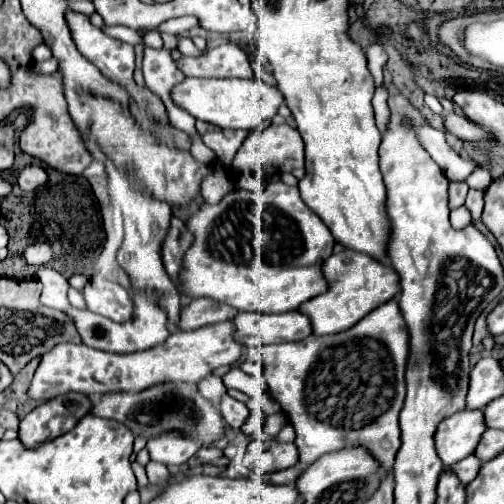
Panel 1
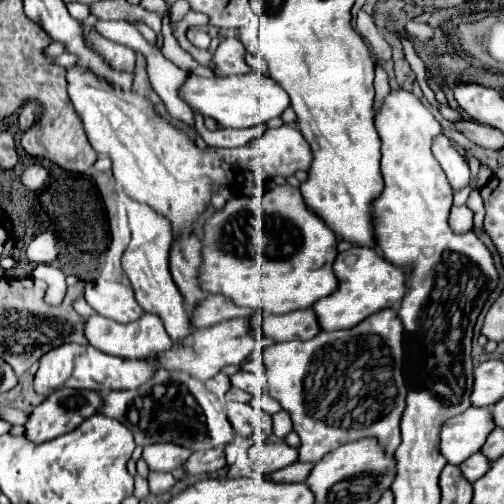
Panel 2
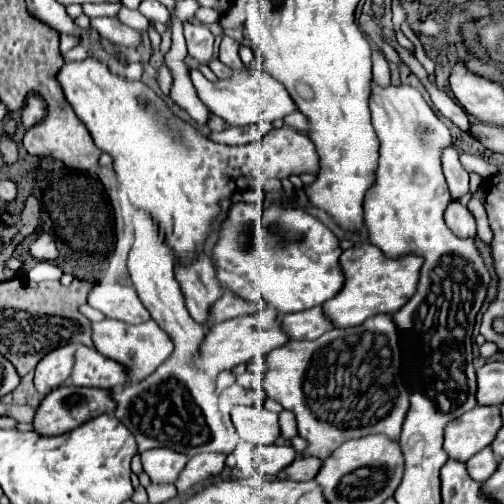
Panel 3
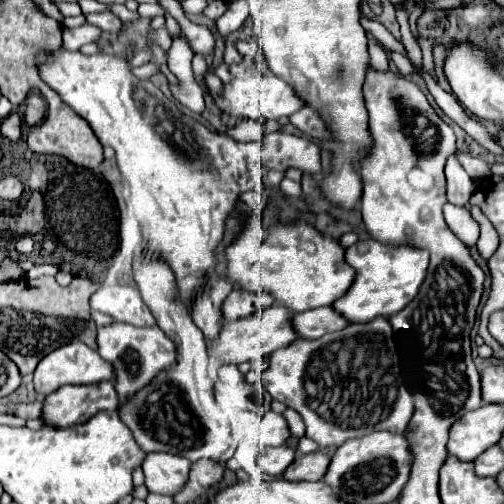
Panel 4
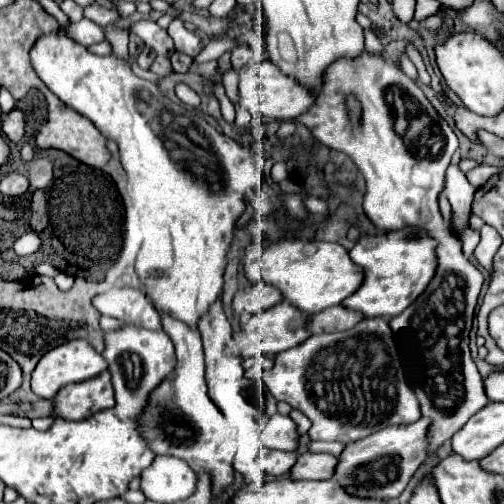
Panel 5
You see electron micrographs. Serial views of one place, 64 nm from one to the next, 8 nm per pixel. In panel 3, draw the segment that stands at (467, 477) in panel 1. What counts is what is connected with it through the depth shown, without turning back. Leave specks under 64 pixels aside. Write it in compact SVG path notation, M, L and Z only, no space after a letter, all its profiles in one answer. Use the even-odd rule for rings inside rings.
M484 448L480 450L476 456L472 456L472 460L466 462L466 468L468 468L468 474L472 476L472 480L476 482L482 482L486 480L498 466L498 460L496 456L492 454L490 448Z

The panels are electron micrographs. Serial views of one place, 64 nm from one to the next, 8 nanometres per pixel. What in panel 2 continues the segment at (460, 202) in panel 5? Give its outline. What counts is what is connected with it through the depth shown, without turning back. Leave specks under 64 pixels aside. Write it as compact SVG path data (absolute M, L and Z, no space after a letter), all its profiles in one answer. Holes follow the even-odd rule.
M440 134L436 136L436 140L432 140L432 154L434 158L440 162L442 170L448 176L448 182L452 186L452 190L460 190L468 184L470 178L470 166L468 162L450 146L450 140Z

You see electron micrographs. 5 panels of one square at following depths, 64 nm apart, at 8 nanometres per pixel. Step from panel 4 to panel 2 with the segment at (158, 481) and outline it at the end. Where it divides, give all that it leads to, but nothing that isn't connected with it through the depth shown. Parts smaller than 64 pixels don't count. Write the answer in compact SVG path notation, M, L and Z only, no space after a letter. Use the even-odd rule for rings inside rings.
M150 444L144 448L144 460L150 470L172 472L174 468L182 466L192 452L188 448L180 448L180 444Z

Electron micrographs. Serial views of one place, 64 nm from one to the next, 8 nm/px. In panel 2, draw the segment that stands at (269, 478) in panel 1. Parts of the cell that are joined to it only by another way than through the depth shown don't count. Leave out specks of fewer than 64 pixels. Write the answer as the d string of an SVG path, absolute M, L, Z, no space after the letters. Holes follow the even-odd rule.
M294 462L282 470L276 470L270 474L272 482L304 482L308 472L312 470L312 464L304 464L304 462Z

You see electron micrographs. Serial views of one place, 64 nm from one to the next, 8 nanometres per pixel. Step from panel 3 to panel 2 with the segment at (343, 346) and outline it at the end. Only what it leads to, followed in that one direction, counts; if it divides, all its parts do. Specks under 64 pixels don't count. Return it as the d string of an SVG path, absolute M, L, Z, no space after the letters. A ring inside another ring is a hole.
M392 308L368 316L350 330L320 332L312 340L278 342L264 348L264 366L268 374L266 392L280 402L290 414L294 430L300 436L300 462L316 462L324 454L336 450L342 444L356 442L362 438L374 438L386 454L394 454L400 446L400 416L406 400L406 384L402 376L404 356L404 326Z

